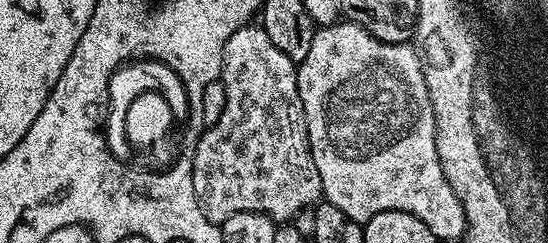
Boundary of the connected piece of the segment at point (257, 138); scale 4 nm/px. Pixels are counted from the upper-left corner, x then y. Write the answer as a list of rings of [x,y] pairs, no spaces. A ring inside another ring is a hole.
[[[248,23],[241,26],[237,31],[233,31],[233,35],[229,35],[229,43],[225,43],[221,80],[225,87],[225,111],[221,111],[221,119],[217,119],[215,125],[204,128],[203,134],[199,137],[197,151],[193,159],[193,191],[197,195],[197,203],[201,207],[205,219],[209,219],[218,226],[222,226],[223,221],[229,219],[229,215],[237,215],[241,211],[266,213],[276,223],[290,222],[302,209],[308,208],[307,210],[310,210],[323,197],[321,175],[317,175],[317,163],[313,163],[313,155],[307,142],[307,124],[305,123],[305,111],[301,103],[301,95],[297,87],[296,62],[291,61],[289,55],[277,51],[273,39],[269,39],[269,35],[262,27],[255,23]]]

